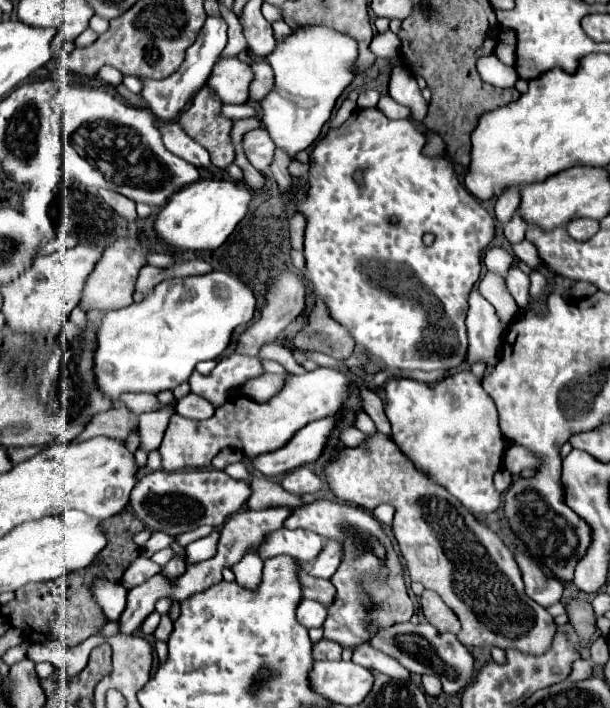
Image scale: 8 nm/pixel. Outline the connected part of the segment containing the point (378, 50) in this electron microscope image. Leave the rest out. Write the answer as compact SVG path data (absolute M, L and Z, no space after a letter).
M387 30L383 34L377 34L371 44L369 50L377 56L377 58L397 58L399 50L401 50L401 40L395 32Z

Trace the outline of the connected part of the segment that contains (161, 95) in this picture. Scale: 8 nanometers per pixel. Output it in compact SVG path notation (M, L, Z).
M207 18L207 22L203 24L197 40L193 46L189 46L185 62L181 64L181 68L163 78L163 80L153 80L153 78L143 78L143 92L141 96L149 102L149 108L155 116L159 116L163 122L175 120L179 116L179 112L187 106L187 102L205 86L207 78L209 78L209 70L213 68L213 62L217 62L217 58L221 56L223 48L227 46L227 24L223 22L223 18Z

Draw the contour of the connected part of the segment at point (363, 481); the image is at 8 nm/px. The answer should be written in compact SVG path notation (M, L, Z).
M375 432L355 448L341 448L323 468L323 478L329 490L343 502L369 511L373 511L379 504L391 504L395 508L393 534L405 560L409 580L423 582L425 588L435 590L445 600L445 604L455 610L461 620L461 632L457 638L465 646L497 646L501 650L519 650L533 656L541 656L545 650L549 650L557 626L553 616L525 594L525 584L513 552L503 544L493 528L479 522L453 494L449 494L437 482L429 480L425 474L417 472L409 458L401 454L389 436Z

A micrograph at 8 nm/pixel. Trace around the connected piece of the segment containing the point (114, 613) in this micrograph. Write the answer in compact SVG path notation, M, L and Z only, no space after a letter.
M97 580L93 586L93 596L109 620L117 620L125 608L127 588L121 582Z

